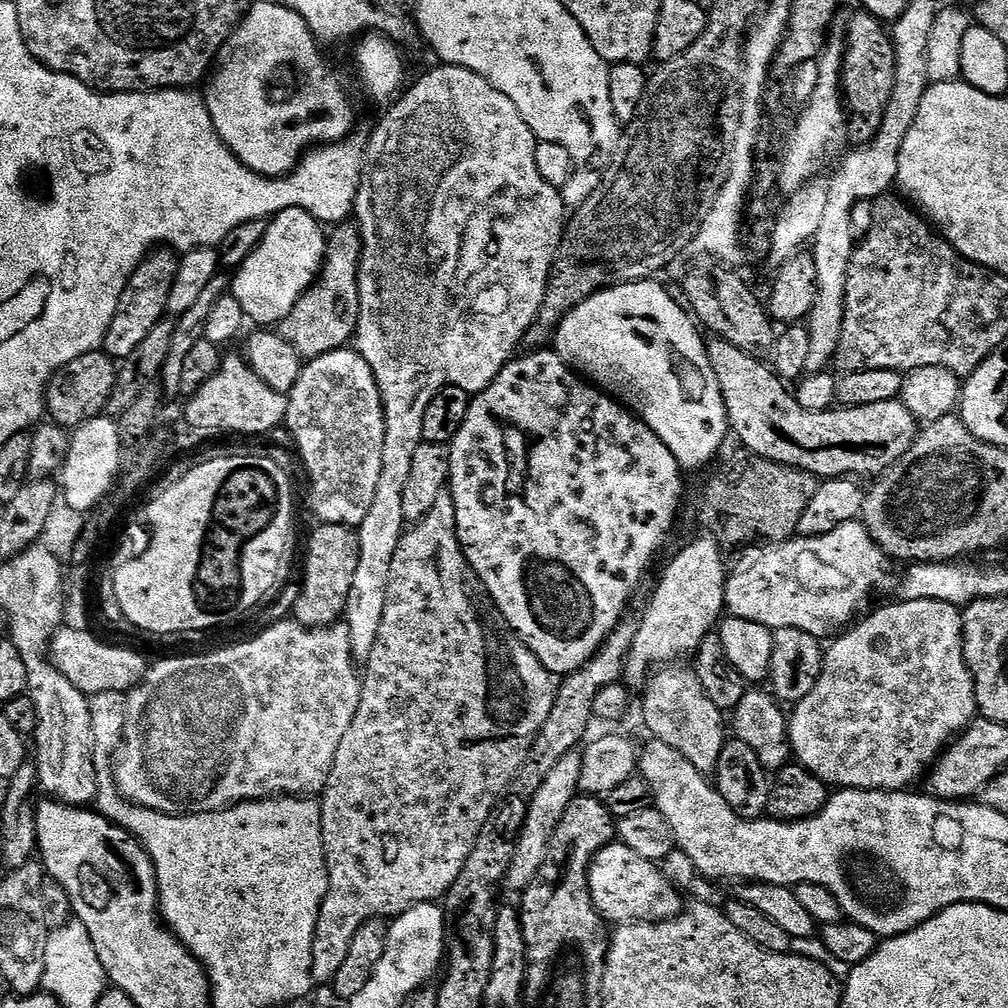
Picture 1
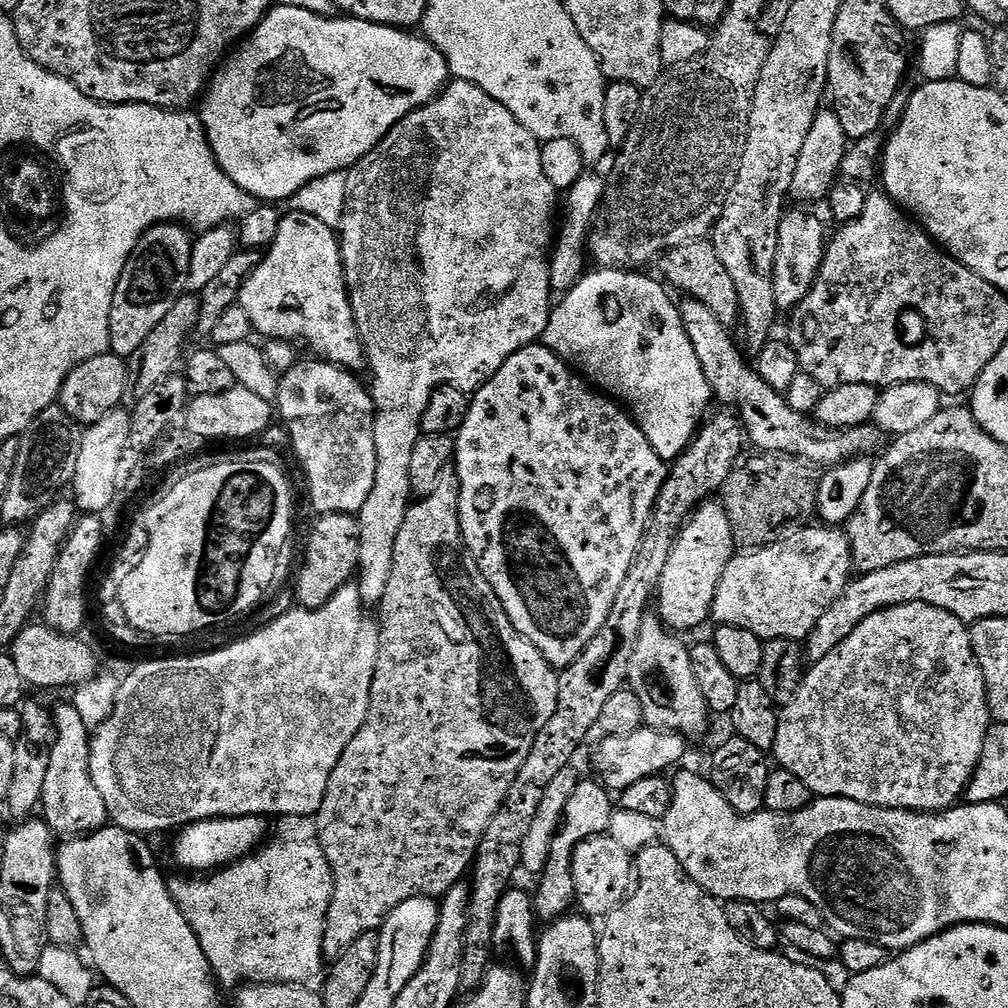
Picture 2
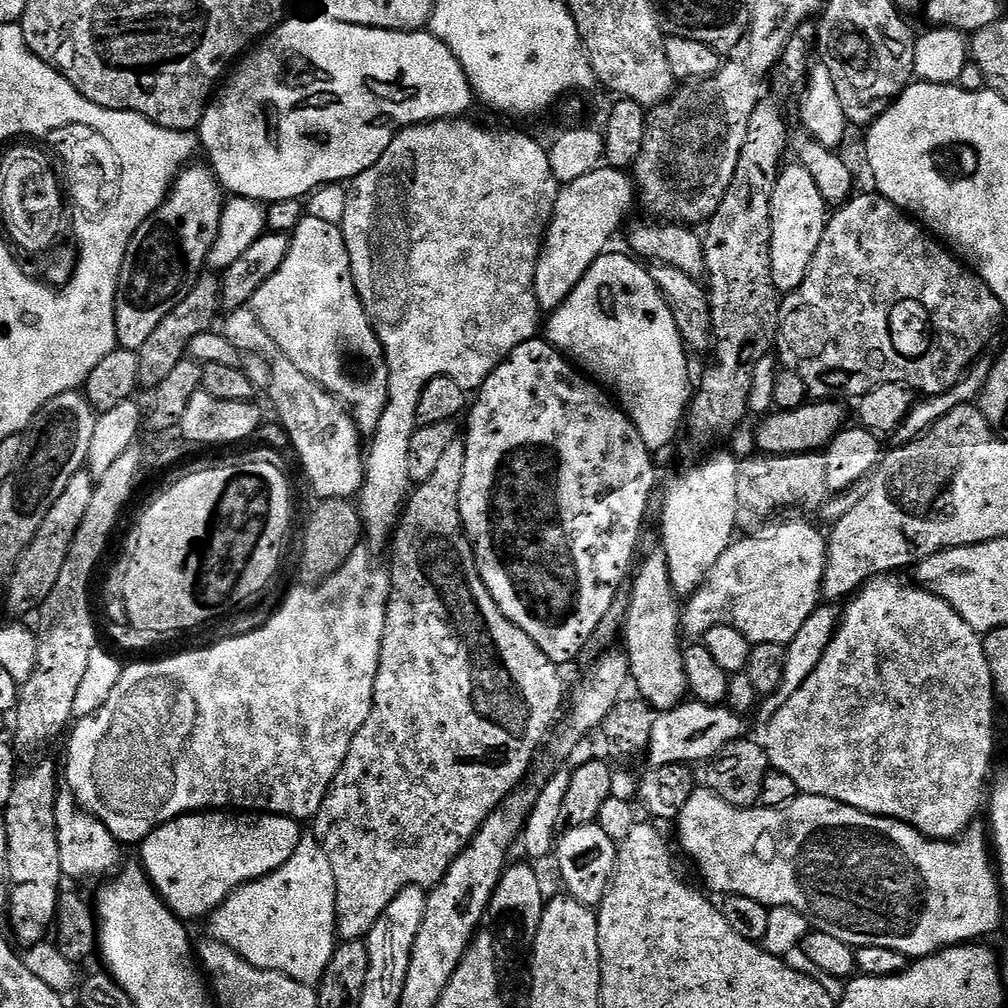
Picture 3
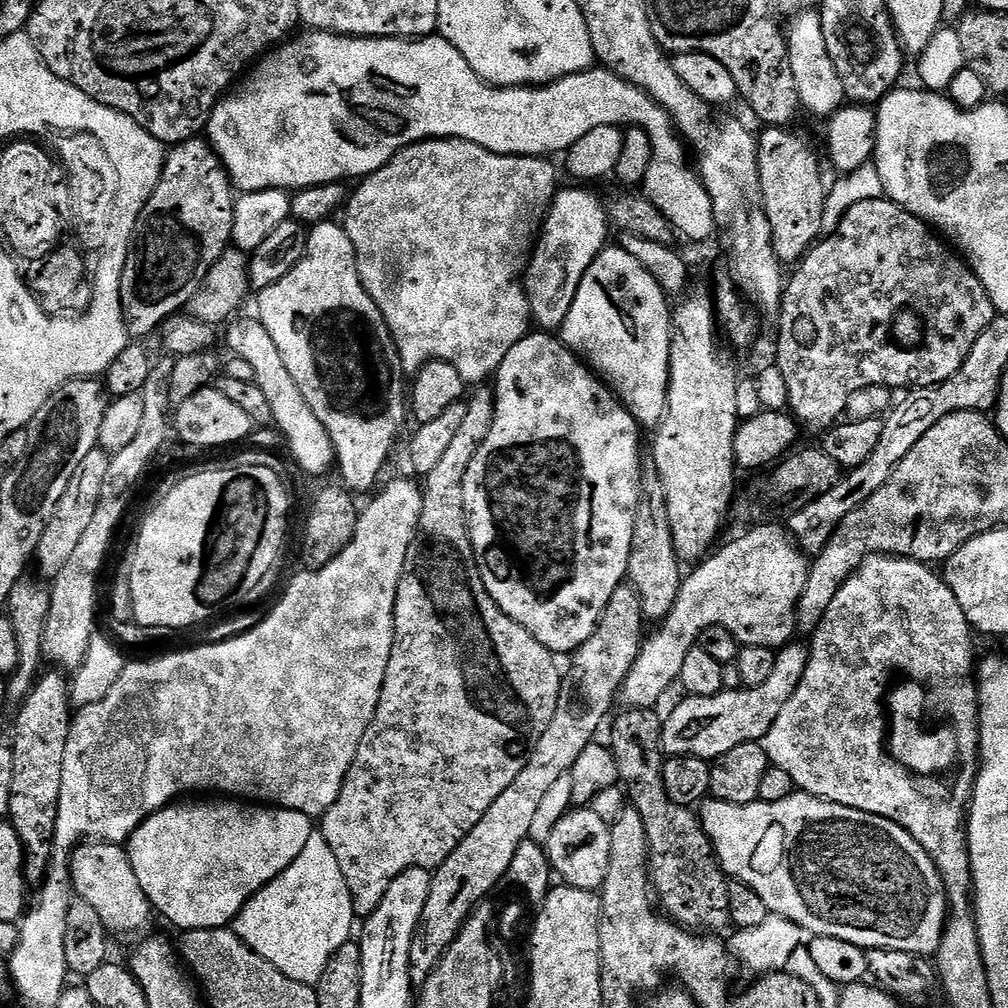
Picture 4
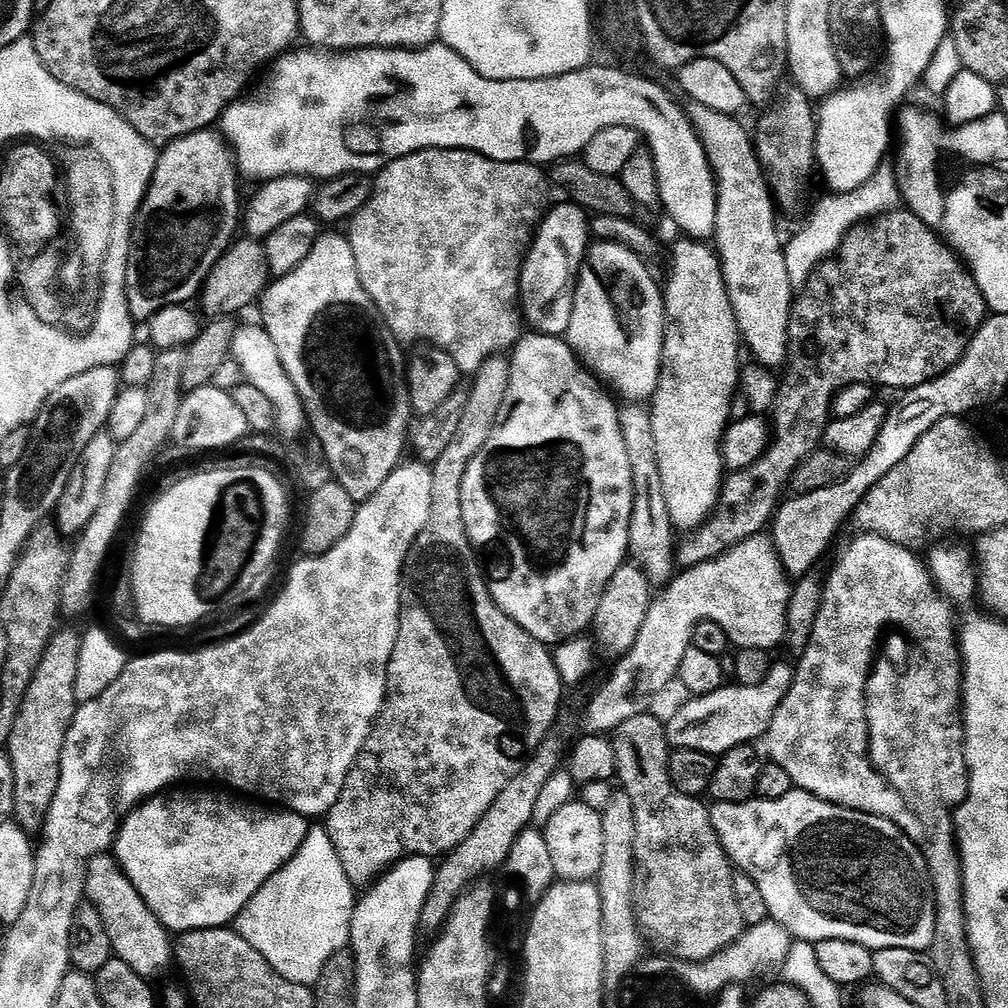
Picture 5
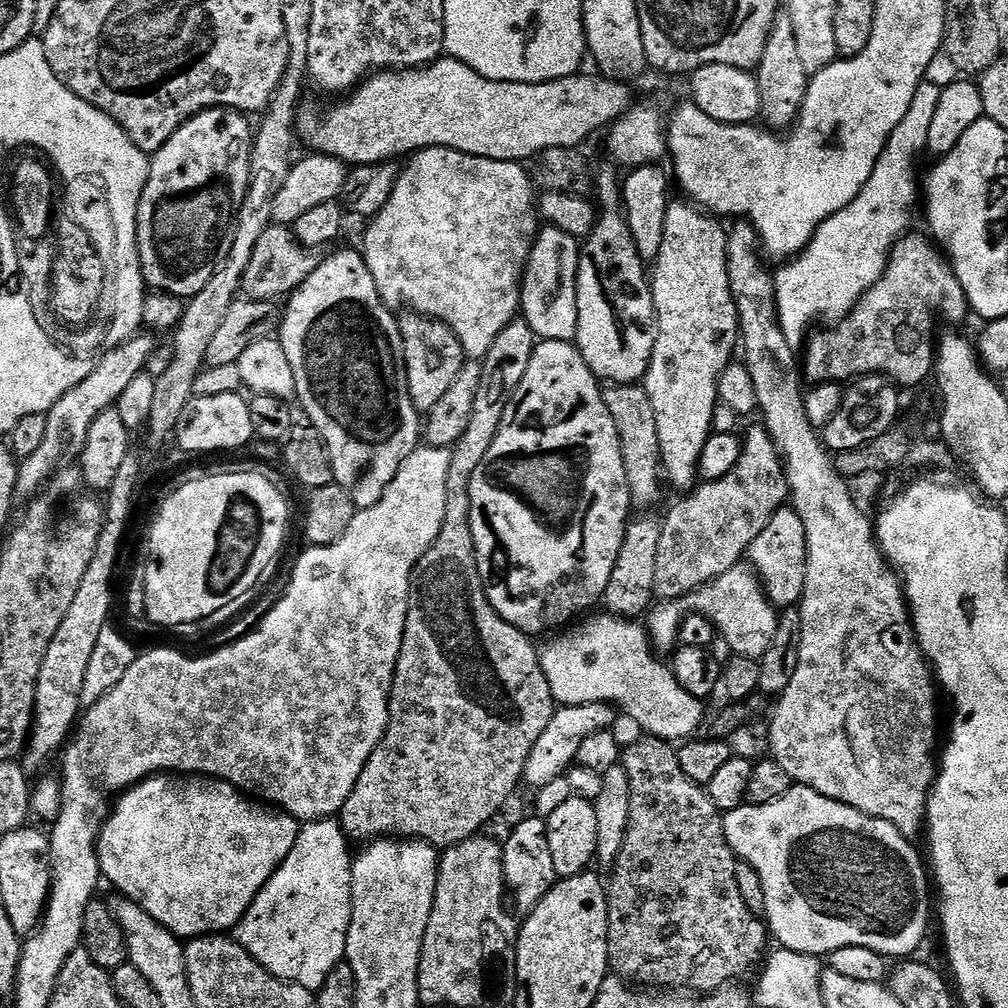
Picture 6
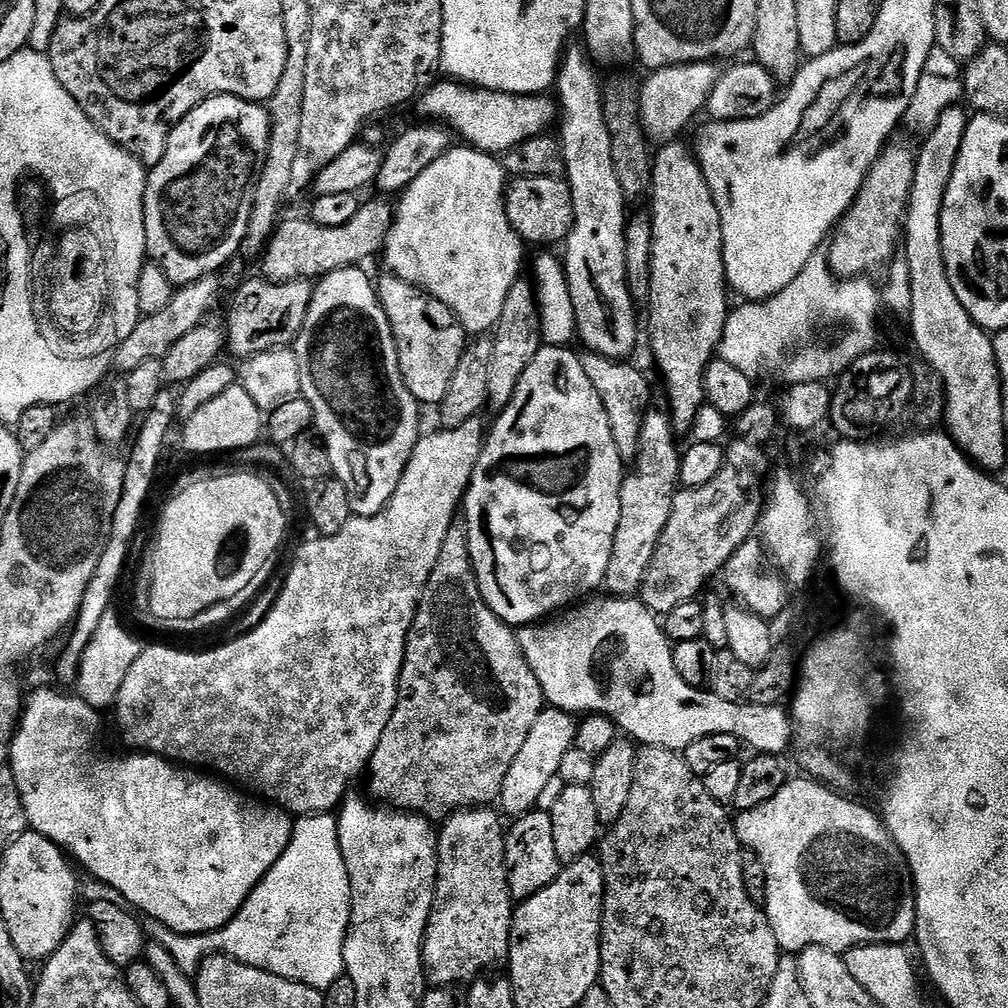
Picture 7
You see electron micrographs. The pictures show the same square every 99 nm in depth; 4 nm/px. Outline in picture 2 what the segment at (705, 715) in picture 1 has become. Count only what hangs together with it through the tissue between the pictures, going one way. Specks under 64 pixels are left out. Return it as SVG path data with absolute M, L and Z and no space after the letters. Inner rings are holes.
M659 615L645 616L642 634L638 634L638 646L634 646L634 654L630 658L627 687L638 694L647 727L691 738L707 730L710 713L706 698L702 698L702 690L698 690L694 670L690 667L689 645L679 639L683 640Z

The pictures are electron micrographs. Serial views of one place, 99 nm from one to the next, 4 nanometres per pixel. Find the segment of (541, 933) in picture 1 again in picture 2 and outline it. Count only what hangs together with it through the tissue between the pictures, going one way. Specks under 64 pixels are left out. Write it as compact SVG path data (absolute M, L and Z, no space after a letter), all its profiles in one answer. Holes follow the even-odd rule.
M581 779L574 786L574 794L570 794L570 802L566 802L564 819L550 846L550 858L546 858L546 866L539 873L540 885L534 888L534 903L537 917L541 921L559 920L573 907L576 899L574 890L574 874L572 873L572 855L584 840L591 836L605 835L610 826L610 818L614 811L614 796L603 784L595 779Z

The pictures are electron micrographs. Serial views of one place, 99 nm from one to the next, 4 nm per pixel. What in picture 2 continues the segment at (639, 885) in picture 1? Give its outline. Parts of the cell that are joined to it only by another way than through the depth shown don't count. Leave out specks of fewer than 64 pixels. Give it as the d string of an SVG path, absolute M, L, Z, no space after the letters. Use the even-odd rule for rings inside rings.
M607 834L591 836L576 847L572 855L575 903L588 918L603 918L623 902L634 884L634 856Z

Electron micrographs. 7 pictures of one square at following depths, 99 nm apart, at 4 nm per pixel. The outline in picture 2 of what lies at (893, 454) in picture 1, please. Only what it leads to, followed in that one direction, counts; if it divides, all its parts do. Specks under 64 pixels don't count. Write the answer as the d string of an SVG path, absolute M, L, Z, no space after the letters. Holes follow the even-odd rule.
M684 298L678 307L686 338L698 354L702 374L710 382L713 397L721 400L723 407L734 410L744 425L744 434L749 441L756 443L761 452L785 452L791 456L801 456L817 466L842 464L857 454L872 454L880 444L882 432L876 426L858 428L828 428L817 422L811 415L804 415L788 405L787 399L761 378L751 363L744 361L745 353L741 345L732 341L729 325L718 322L718 318L706 307L706 302Z

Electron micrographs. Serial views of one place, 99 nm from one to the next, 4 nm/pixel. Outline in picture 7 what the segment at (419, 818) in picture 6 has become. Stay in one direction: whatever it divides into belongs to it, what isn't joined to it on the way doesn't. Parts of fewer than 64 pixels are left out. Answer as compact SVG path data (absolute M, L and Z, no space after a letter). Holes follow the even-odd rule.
M516 279L510 286L510 294L506 294L506 306L502 306L502 318L498 318L491 341L490 370L486 381L487 407L493 408L493 413L499 414L510 402L526 366L530 366L534 354L538 354L542 346L540 308L536 305L536 290L527 279ZM453 523L452 528L446 534L446 542L442 542L442 550L438 550L438 562L434 562L434 570L430 570L430 578L422 590L416 607L400 675L400 696L396 699L394 714L390 714L390 722L386 722L386 730L382 730L382 742L378 742L372 760L366 769L368 788L377 796L375 797L377 801L402 812L426 816L433 822L443 821L453 812L495 805L499 801L502 782L506 782L506 773L510 771L514 757L518 755L518 750L522 750L522 745L526 742L526 734L530 734L530 726L534 726L538 714L543 712L545 707L544 691L542 686L538 686L538 678L534 678L534 670L530 670L518 646L516 632L504 621L498 619L494 610L490 610L490 606L486 606L482 598L476 575L472 569L472 559L468 549L468 529L463 523Z

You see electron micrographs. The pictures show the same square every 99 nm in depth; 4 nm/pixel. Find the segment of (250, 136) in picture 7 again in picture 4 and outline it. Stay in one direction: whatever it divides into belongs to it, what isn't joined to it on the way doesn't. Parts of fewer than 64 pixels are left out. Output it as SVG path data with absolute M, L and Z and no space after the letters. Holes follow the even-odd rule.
M207 139L187 140L167 153L158 186L132 231L132 245L128 248L126 266L122 270L120 301L129 337L148 336L152 331L153 335L168 317L177 315L188 305L190 298L194 298L194 290L202 286L202 278L206 278L210 266L214 266L223 252L228 251L232 244L237 201L232 192L232 178Z

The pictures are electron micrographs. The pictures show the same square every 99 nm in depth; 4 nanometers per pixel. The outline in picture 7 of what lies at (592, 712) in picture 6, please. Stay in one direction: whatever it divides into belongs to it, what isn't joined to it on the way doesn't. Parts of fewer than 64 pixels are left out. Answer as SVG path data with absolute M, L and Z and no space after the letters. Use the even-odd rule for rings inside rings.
M548 706L538 714L534 726L530 726L530 734L526 734L522 750L518 750L510 771L506 773L506 782L502 782L498 804L505 813L509 812L509 817L522 816L536 808L546 782L560 774L562 758L566 758L568 751L575 745L577 723L573 713L563 712L560 708Z

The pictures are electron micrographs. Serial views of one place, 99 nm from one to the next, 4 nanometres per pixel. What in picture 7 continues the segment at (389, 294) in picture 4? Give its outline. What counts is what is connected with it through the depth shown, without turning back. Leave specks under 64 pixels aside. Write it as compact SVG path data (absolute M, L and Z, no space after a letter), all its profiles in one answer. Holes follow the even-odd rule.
M453 146L447 152L444 152L436 162L430 162L430 166L426 166L426 170L422 170L422 174L418 174L418 178L414 178L414 182L410 182L407 190L399 193L400 205L398 203L395 205L392 225L388 230L388 236L384 239L382 257L384 256L384 264L388 267L385 269L391 275L418 286L424 292L429 292L431 296L438 298L438 302L450 306L450 310L456 315L458 322L464 327L465 333L468 334L488 334L495 329L498 318L502 318L502 306L506 306L506 294L510 294L510 286L522 274L520 267L524 264L524 248L526 249L526 244L525 241L521 240L520 235L512 229L510 222L506 218L504 210L505 191L506 173L504 166L493 153L480 152L477 148L471 146Z

